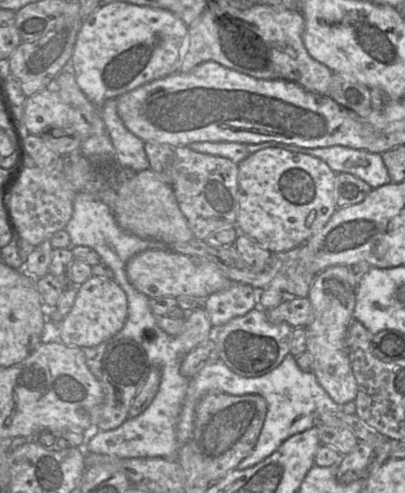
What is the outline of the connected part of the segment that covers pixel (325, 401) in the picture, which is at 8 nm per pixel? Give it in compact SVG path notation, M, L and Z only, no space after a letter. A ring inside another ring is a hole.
M290 353L282 363L267 374L258 377L244 377L236 374L221 360L203 367L204 373L211 374L212 386L210 391L220 391L229 395L241 396L247 394L261 395L267 403L266 418L252 453L244 458L237 469L244 470L263 461L289 437L314 427L315 411L337 412L340 409L346 414L356 413L355 401L339 405L332 400L327 392L318 383L313 372L302 371L296 362L296 357ZM207 369L207 372L205 370Z

